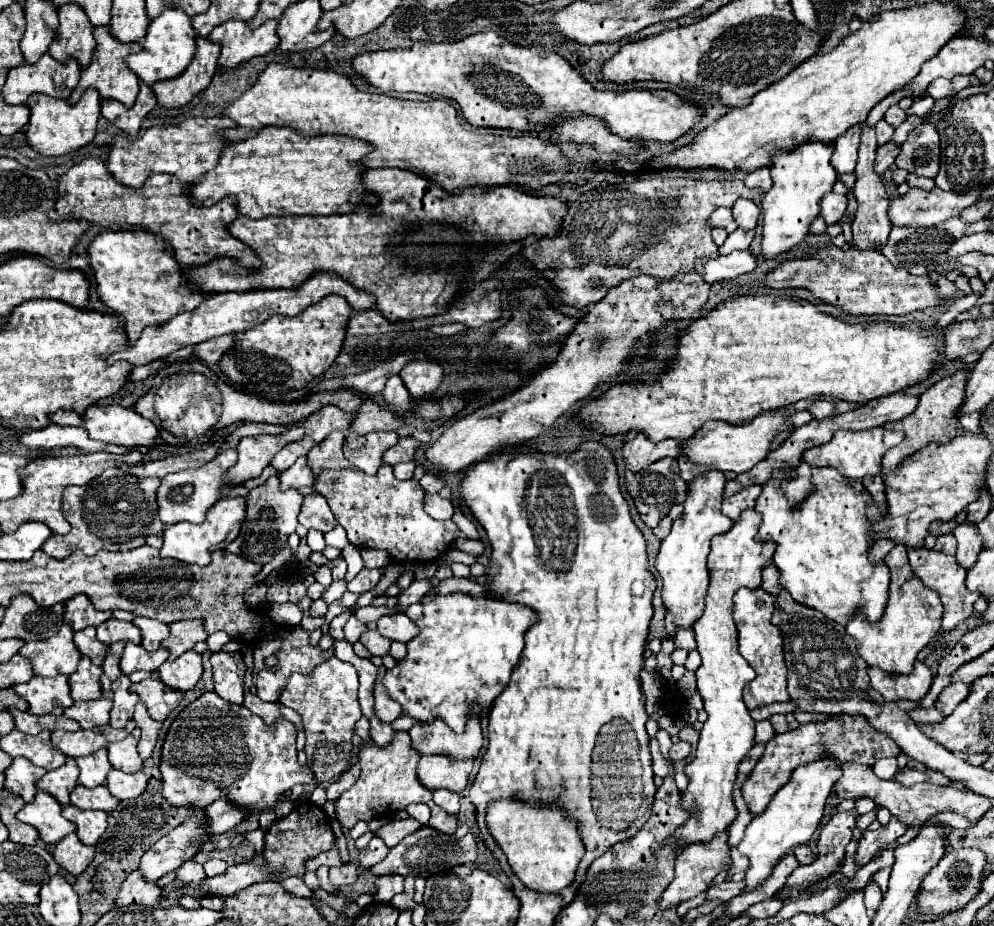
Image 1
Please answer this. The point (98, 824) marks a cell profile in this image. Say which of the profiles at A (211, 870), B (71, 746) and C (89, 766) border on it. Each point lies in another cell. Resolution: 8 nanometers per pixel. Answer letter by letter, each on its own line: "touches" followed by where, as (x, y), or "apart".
A: apart
B: apart
C: apart

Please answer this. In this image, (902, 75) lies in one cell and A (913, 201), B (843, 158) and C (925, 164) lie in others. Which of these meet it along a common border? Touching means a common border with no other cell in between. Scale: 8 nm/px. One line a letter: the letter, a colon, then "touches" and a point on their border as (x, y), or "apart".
A: apart
B: touches (846, 132)
C: apart

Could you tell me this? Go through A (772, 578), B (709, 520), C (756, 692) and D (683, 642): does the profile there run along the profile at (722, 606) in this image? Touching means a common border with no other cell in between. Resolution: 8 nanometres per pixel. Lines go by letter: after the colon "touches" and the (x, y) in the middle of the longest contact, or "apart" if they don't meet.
A: touches (761, 572)
B: touches (708, 571)
C: touches (737, 644)
D: touches (695, 637)

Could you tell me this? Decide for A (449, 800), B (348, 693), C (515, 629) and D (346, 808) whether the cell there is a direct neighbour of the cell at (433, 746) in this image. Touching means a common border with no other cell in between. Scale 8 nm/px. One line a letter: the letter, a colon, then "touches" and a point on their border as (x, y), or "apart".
A: apart
B: apart
C: touches (448, 725)
D: touches (411, 745)

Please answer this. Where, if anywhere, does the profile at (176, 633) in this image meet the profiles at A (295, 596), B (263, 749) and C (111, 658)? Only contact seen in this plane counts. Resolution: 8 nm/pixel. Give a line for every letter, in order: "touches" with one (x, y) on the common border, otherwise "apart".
A: apart
B: apart
C: apart

